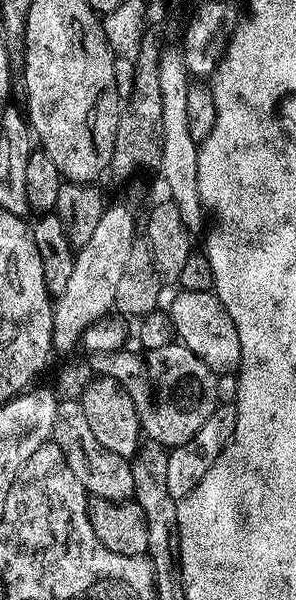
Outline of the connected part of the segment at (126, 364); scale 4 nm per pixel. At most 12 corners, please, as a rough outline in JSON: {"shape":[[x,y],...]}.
{"shape":[[181,344],[113,355],[141,433],[173,448],[219,405]]}

